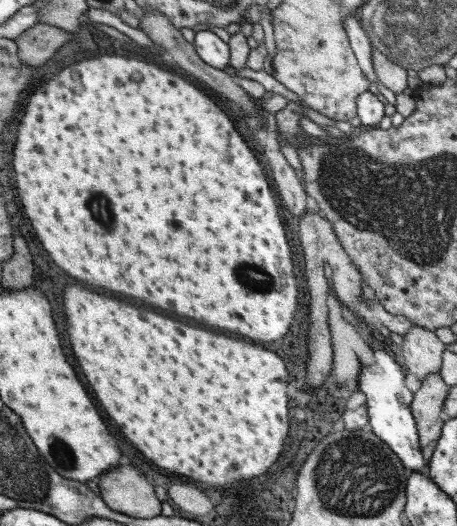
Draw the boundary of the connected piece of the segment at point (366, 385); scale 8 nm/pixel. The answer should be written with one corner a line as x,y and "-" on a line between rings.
374,349
372,352
374,363
362,363
360,370
357,371
359,383
357,389
366,395
365,404
372,430
394,451
406,468
412,472
423,471
423,468
428,466
428,461
423,457
417,424
410,408
414,394
405,386
406,372
389,352

